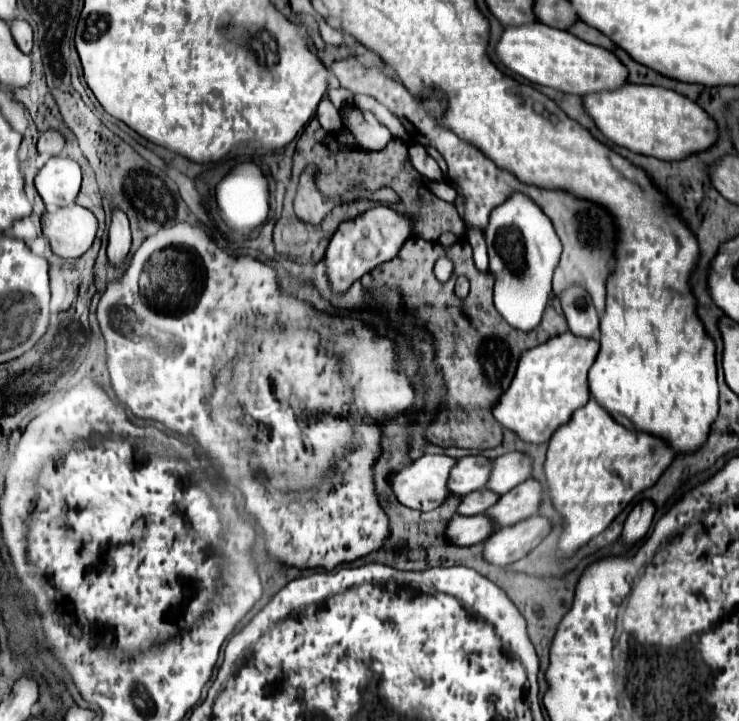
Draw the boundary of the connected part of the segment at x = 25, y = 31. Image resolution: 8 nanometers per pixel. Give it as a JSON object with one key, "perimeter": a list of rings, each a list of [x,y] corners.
{"perimeter":[[[14,19],[10,23],[10,31],[12,31],[12,37],[14,37],[16,45],[20,47],[20,51],[30,53],[32,51],[32,27],[24,19]]]}

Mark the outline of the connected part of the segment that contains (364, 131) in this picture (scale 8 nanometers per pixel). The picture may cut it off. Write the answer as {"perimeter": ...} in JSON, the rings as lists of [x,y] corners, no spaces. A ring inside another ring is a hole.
{"perimeter":[[[344,107],[342,123],[358,139],[358,145],[368,151],[384,149],[386,143],[392,139],[392,133],[382,123],[378,123],[372,113],[360,111],[358,107]]]}

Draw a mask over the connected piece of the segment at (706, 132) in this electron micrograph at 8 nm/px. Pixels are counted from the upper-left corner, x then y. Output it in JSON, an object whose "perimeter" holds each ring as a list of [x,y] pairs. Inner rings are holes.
{"perimeter":[[[628,83],[616,91],[592,93],[582,99],[598,129],[612,143],[634,153],[664,161],[682,161],[694,153],[710,149],[718,141],[716,121],[698,103],[664,87]]]}

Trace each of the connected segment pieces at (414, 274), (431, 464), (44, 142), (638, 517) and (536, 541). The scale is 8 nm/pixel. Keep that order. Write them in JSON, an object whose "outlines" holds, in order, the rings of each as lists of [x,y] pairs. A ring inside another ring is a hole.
{"outlines":[[[[410,237],[402,251],[388,263],[374,267],[362,279],[364,287],[376,285],[396,285],[402,289],[404,301],[408,307],[416,309],[420,319],[426,323],[428,331],[434,333],[436,345],[436,363],[444,373],[444,381],[448,387],[448,395],[444,399],[446,409],[444,415],[452,417],[448,421],[446,445],[456,445],[464,449],[490,449],[502,443],[502,425],[496,423],[492,409],[498,403],[502,389],[510,387],[512,377],[518,367],[520,355],[548,341],[552,335],[568,331],[566,319],[554,309],[554,293],[550,293],[548,307],[542,315],[542,321],[532,331],[518,331],[510,327],[496,311],[492,303],[492,287],[494,275],[490,271],[478,271],[472,259],[472,247],[466,239],[460,239],[450,249],[444,249],[438,241],[424,241],[422,237]],[[438,257],[450,257],[454,261],[454,275],[448,283],[440,283],[434,277],[434,261]],[[464,275],[470,281],[470,295],[460,301],[454,295],[456,277]]],[[[424,455],[392,477],[394,495],[410,509],[438,509],[450,495],[448,477],[454,465],[456,459],[448,455]]],[[[44,131],[38,139],[38,153],[60,155],[64,149],[64,137],[58,131]]],[[[642,499],[634,505],[634,509],[630,511],[626,523],[624,523],[624,531],[622,531],[622,543],[624,545],[634,545],[638,543],[646,531],[652,525],[654,519],[654,503],[650,499]]],[[[534,515],[514,525],[502,527],[486,539],[484,559],[500,567],[510,565],[536,549],[550,531],[552,523],[542,515]]]]}

